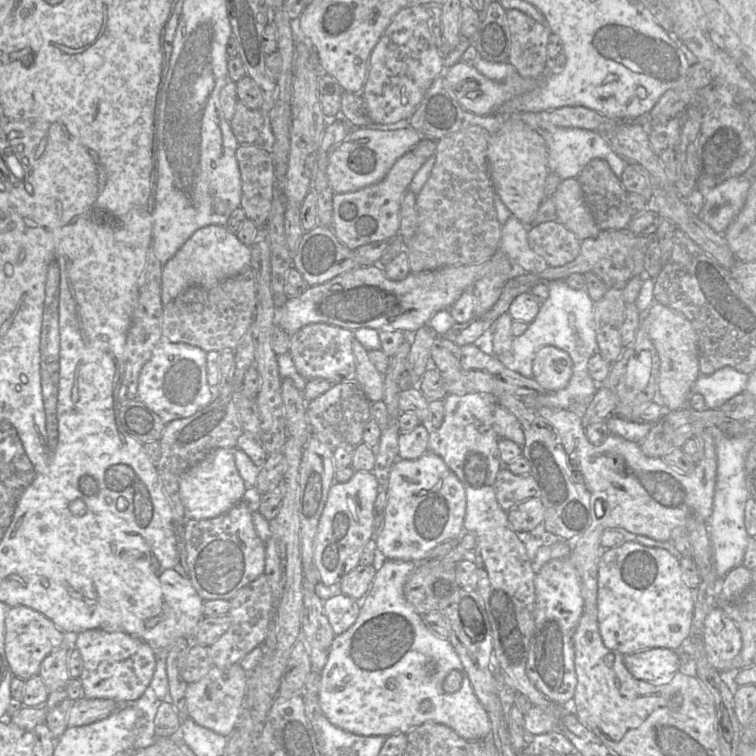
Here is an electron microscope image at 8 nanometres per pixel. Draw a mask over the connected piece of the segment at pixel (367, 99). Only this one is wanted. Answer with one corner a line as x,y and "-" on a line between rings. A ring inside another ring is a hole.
426,6
401,9
392,19
373,48
362,98
372,124
388,125
409,119
436,77
443,75
445,66
429,30

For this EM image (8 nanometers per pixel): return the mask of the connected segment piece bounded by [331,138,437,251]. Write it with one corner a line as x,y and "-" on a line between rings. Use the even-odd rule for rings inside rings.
421,138
411,150
396,160
380,181
353,192
334,193
331,229
345,247
354,251
372,242
390,241
398,235
401,199
414,174
430,156
435,155
436,142

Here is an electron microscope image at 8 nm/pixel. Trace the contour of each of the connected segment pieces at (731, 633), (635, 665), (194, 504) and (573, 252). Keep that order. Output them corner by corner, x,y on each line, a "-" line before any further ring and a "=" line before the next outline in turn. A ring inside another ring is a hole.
718,605
706,616
703,641
709,663
719,672
731,670
731,664
741,650
742,637
736,623
=
667,648
623,655
623,663
634,678
649,682
671,679
680,669
679,655
=
227,448
210,452
203,460
184,472
179,482
179,494
185,508
186,520
220,516
241,501
245,491
244,481
235,465
234,450
=
558,221
528,227
528,245
549,267
561,267
580,253
580,243
573,232

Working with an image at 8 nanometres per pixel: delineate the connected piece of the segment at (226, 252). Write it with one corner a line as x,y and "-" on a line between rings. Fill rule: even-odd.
209,225
196,230
162,268
161,302
166,305
192,286
211,289
251,267
251,250
225,226

